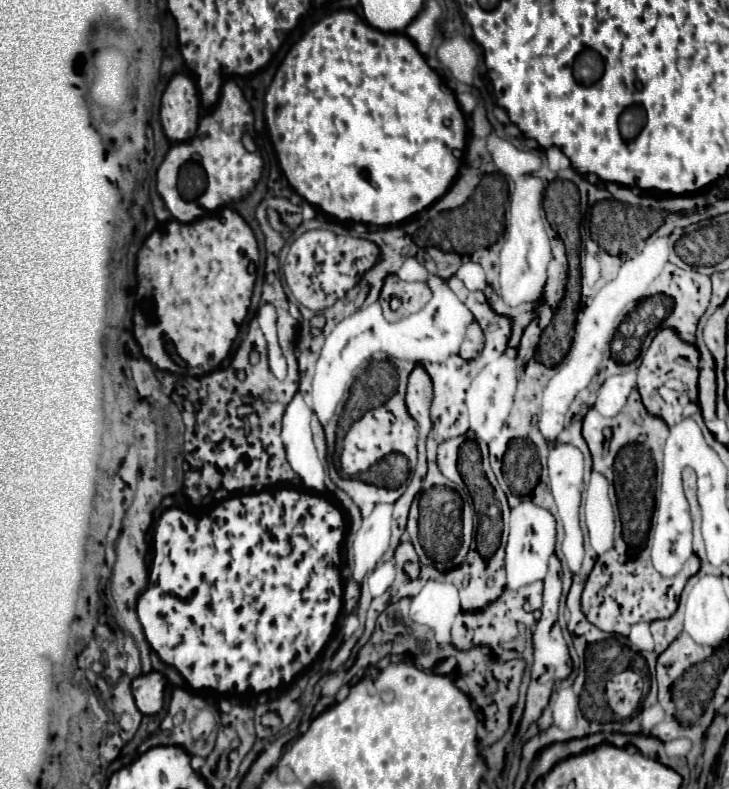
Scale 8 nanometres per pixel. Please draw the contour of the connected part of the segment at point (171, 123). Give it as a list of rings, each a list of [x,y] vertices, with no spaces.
[[[176,74],[162,94],[160,122],[172,142],[190,142],[200,118],[200,100],[194,80],[188,74]]]

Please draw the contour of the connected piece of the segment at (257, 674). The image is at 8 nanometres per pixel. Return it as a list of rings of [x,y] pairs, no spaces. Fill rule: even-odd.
[[[290,488],[260,492],[260,494],[242,494],[222,500],[210,514],[202,518],[160,518],[154,534],[154,558],[150,564],[148,584],[138,596],[136,610],[144,636],[150,648],[160,656],[160,660],[176,668],[192,690],[212,690],[218,694],[244,694],[248,690],[260,694],[288,686],[324,648],[328,642],[334,624],[342,608],[342,578],[340,578],[340,546],[346,534],[346,520],[340,506],[332,504],[324,496],[296,492]]]

